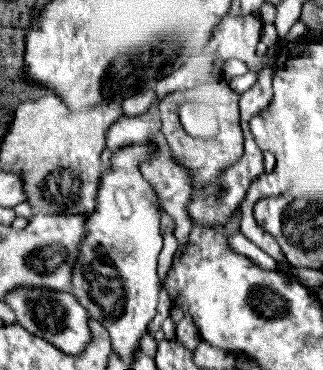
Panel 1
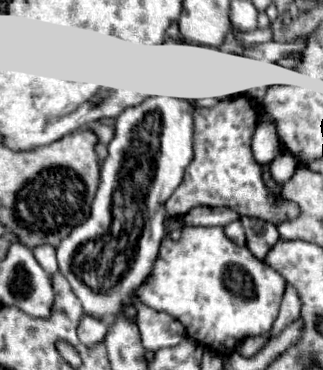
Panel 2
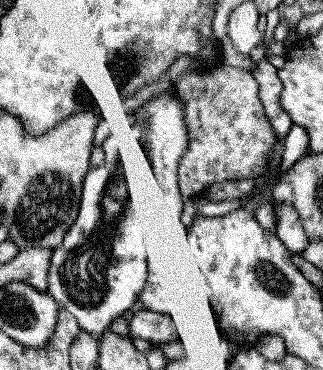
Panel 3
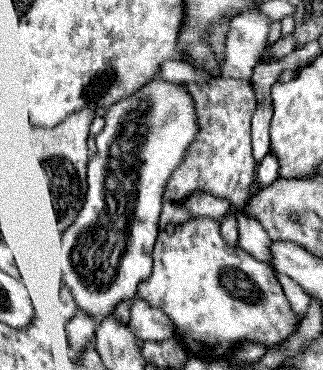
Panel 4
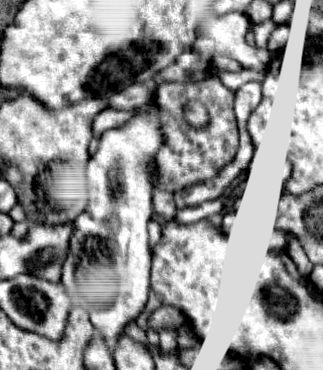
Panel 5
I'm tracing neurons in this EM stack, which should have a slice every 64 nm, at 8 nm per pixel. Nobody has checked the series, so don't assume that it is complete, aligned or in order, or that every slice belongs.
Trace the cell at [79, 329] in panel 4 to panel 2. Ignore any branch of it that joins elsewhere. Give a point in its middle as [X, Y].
[92, 329]

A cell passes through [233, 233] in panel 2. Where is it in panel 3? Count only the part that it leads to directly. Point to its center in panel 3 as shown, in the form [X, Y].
[264, 216]

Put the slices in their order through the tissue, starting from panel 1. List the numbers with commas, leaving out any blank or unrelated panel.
1, 5, 3, 4, 2

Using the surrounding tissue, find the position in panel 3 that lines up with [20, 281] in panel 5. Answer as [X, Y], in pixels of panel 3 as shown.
[11, 299]

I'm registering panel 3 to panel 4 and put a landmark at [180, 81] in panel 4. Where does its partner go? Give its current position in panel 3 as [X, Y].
[187, 73]

